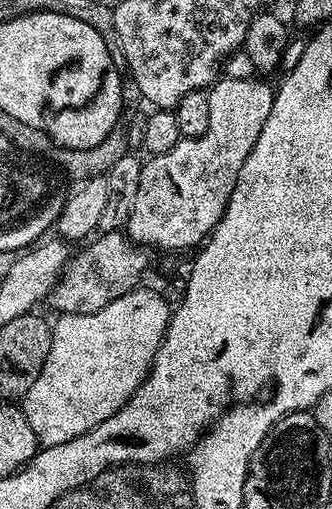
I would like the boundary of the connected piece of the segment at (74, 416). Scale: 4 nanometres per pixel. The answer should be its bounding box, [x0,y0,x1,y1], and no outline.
[21,288,173,446]

